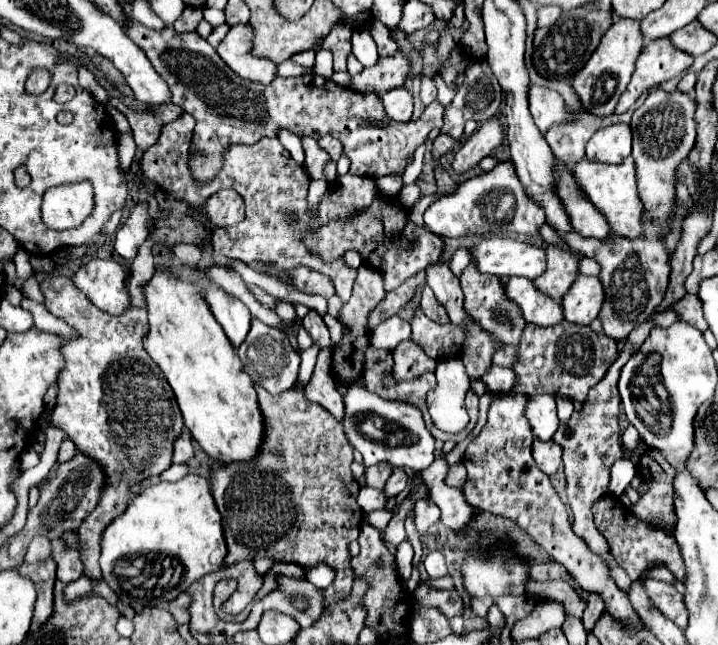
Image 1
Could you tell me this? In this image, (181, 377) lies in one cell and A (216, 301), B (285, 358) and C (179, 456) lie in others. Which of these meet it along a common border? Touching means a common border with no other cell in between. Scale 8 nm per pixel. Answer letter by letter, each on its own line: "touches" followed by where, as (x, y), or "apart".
A: touches (215, 318)
B: touches (242, 367)
C: touches (189, 431)

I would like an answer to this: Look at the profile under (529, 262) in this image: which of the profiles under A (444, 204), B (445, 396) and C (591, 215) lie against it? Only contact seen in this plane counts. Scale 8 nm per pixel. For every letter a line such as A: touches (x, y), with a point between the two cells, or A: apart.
A: touches (495, 235)
B: apart
C: apart

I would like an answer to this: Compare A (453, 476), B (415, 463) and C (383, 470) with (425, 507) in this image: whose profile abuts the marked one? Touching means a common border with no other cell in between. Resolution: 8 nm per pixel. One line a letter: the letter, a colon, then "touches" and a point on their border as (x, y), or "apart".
A: apart
B: apart
C: apart

